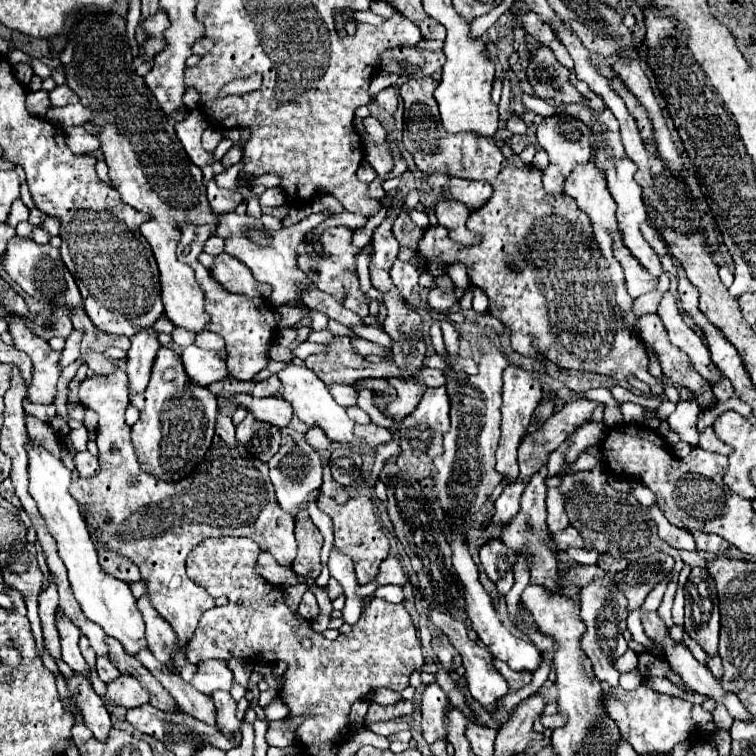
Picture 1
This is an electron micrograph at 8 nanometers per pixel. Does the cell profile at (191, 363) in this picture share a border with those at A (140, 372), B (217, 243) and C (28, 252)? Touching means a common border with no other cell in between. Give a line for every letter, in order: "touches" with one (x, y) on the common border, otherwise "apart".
A: apart
B: apart
C: apart

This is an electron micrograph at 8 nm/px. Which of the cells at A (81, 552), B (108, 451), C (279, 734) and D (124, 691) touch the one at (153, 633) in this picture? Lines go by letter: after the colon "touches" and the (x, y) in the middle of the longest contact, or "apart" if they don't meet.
A: touches (143, 622)
B: touches (166, 622)
C: apart
D: apart

